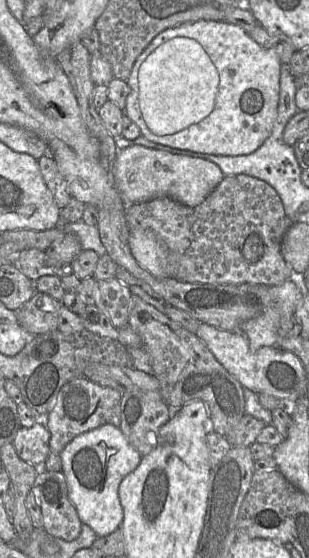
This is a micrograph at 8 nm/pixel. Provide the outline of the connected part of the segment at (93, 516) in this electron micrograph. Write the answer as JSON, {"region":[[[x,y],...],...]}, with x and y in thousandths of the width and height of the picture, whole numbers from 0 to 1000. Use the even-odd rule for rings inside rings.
{"region":[[[343,760],[259,778],[217,796],[191,817],[223,894],[243,907],[265,939],[285,941],[320,964],[388,946],[401,919],[385,894],[385,869],[450,835],[460,823],[388,767]],[[350,805],[362,805],[362,814],[346,814]]]}

